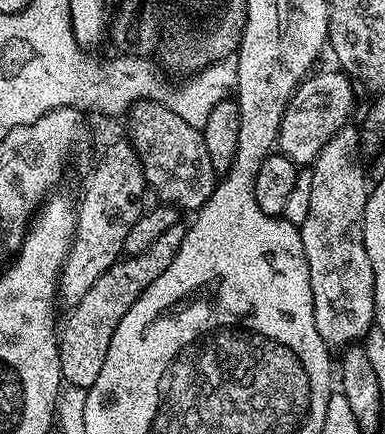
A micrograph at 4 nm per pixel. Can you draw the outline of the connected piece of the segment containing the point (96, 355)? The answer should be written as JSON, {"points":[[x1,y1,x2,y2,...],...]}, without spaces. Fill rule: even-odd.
{"points":[[180,224,173,228,165,228,158,240,153,240,145,252,124,257,113,263,101,276,97,276,93,288,81,296,81,300,70,307,67,319,62,319,59,336,59,359,63,382,67,386,80,386,87,390,101,373,101,364,105,364,105,356,109,352,109,340,113,340,113,332,117,332,117,324,125,317,125,312,137,304,137,300,173,264,173,256,177,256,177,248,181,248,181,240,185,240,187,226]]}

